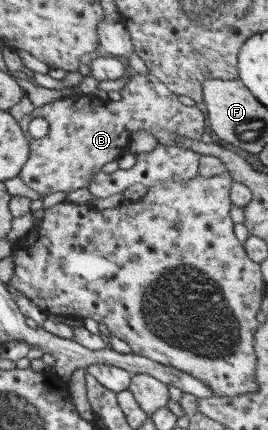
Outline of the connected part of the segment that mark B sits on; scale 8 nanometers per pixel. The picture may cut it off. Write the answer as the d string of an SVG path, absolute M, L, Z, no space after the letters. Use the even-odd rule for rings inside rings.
M149 72L146 75L133 74L127 85L119 91L121 98L118 101L99 99L94 95L73 95L59 100L48 102L41 107L36 107L17 122L22 135L28 144L28 159L22 165L17 175L23 183L33 189L38 195L50 195L60 191L68 193L86 187L88 180L96 174L104 163L116 160L120 154L127 151L130 137L136 131L148 131L157 143L162 145L175 145L174 139L200 140L204 133L204 117L197 105L186 106L180 103L177 95L173 94L162 82L157 81ZM42 117L48 124L48 132L42 138L34 139L28 134L30 120Z

